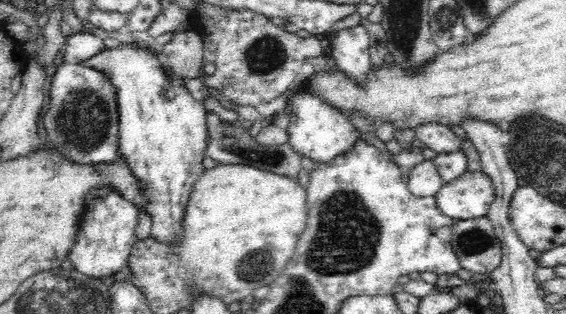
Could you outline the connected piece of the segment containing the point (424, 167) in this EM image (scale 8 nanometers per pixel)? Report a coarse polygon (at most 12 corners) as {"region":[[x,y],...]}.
{"region":[[432,160],[417,164],[406,181],[412,195],[433,197],[444,185]]}

